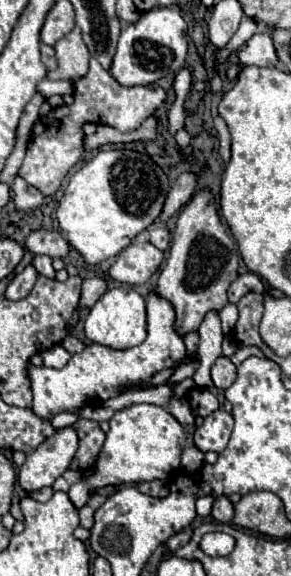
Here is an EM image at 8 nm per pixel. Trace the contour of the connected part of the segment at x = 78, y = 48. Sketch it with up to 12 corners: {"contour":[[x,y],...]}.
{"contour":[[78,28],[56,42],[58,68],[46,78],[74,80],[88,72]]}

